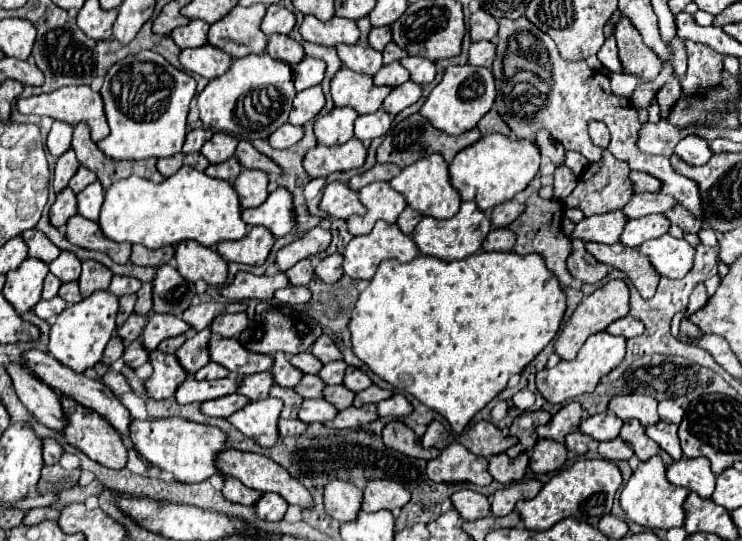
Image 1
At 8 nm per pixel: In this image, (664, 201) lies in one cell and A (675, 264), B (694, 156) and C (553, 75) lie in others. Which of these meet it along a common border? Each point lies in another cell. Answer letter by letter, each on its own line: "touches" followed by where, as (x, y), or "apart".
A: apart
B: apart
C: touches (670, 196)

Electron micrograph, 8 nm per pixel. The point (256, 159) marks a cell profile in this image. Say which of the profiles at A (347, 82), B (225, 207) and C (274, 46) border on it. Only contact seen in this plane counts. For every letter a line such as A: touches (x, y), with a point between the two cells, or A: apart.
A: apart
B: apart
C: apart

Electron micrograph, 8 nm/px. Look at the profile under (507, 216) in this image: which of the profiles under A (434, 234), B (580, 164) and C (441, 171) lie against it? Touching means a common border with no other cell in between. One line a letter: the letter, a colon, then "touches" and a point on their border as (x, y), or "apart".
A: touches (489, 219)
B: apart
C: apart

